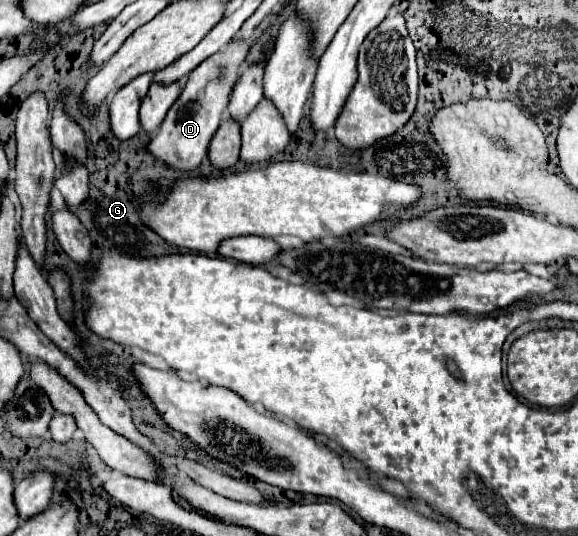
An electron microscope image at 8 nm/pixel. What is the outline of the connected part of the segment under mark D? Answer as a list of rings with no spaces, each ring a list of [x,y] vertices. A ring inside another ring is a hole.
[[[230,41],[224,49],[202,61],[190,75],[188,81],[180,93],[180,97],[174,101],[170,111],[166,113],[158,133],[148,141],[146,151],[166,167],[172,167],[176,171],[190,173],[198,169],[202,159],[208,155],[208,145],[220,125],[222,113],[226,111],[228,97],[232,91],[232,85],[236,83],[236,73],[240,65],[244,63],[248,49],[252,43],[248,41]]]

